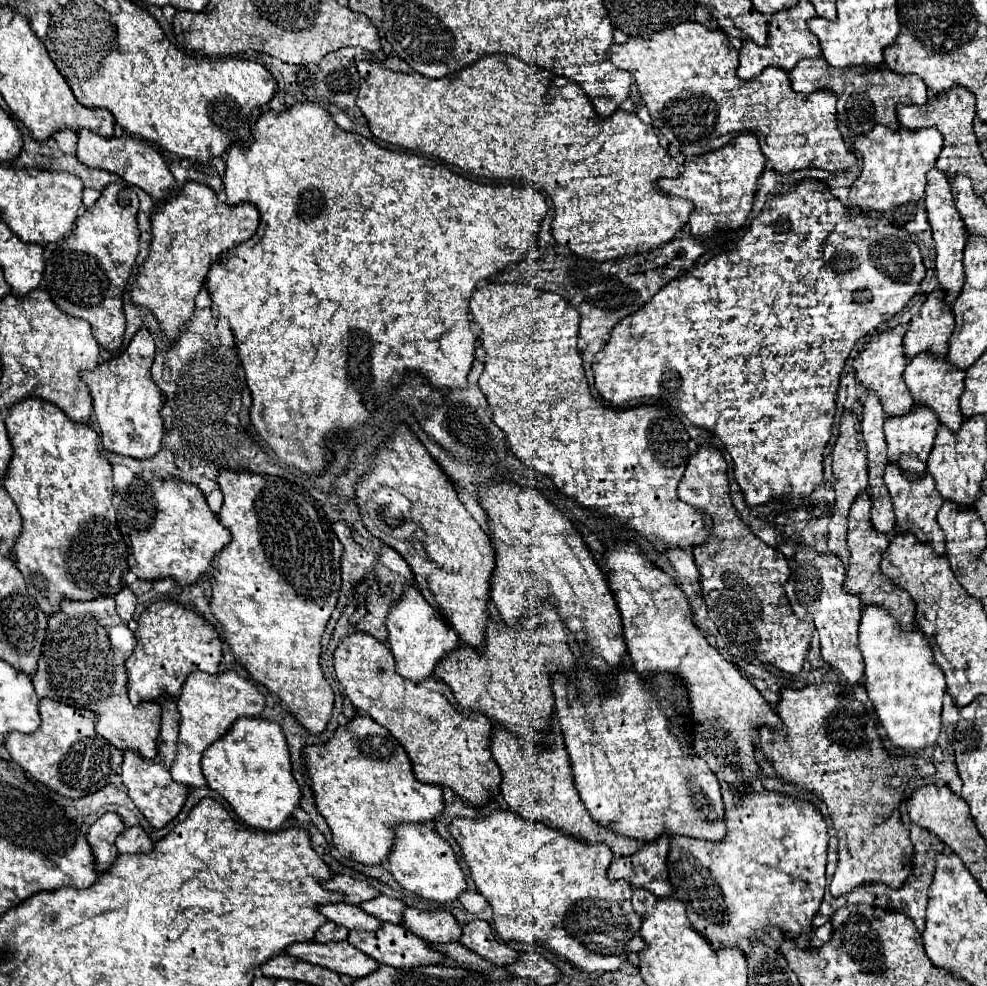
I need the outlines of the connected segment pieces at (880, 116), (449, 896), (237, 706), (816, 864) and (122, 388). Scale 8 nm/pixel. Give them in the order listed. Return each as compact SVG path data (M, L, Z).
M823 56L811 60L799 60L799 64L789 72L789 80L795 92L811 94L815 90L833 90L839 98L839 118L847 122L847 126L855 134L869 132L875 124L889 126L897 130L899 122L895 116L897 104L925 104L927 102L927 86L915 74L895 74L889 68L831 68Z
M433 822L429 824L397 824L395 842L387 858L387 868L393 878L409 892L433 900L433 902L453 902L463 890L467 890L465 874L457 864L451 846L435 832Z
M193 672L187 676L187 682L183 686L181 696L175 700L181 722L179 722L179 740L177 740L177 756L171 764L171 776L175 782L181 782L185 786L207 786L205 776L201 772L201 756L203 750L221 738L231 724L241 716L261 716L265 708L265 698L257 690L255 684L251 684L247 678L241 678L237 672L217 672L217 674L203 674Z
M765 790L763 794L747 794L741 802L725 808L725 824L727 838L719 842L693 840L687 836L671 836L669 840L667 870L673 896L687 906L693 928L705 936L713 948L739 946L739 938L743 938L743 944L751 942L755 940L755 930L769 930L771 926L781 928L789 936L807 936L825 892L829 834L821 812L809 800L795 800Z
M139 328L121 354L105 360L95 370L81 372L81 378L87 382L93 396L93 410L101 428L103 448L107 452L117 452L133 458L147 458L159 452L163 438L163 424L159 412L165 404L165 398L151 378L153 360L153 336L147 328Z

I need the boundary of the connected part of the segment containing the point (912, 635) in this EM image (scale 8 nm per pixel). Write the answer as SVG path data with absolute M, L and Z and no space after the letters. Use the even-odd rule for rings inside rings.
M863 606L859 650L865 660L865 688L889 740L901 750L935 746L941 730L941 708L947 692L945 676L921 630L903 632L899 622L879 606Z

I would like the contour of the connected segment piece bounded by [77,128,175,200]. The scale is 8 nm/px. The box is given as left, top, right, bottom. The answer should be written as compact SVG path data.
M85 128L77 132L77 138L79 138L77 140L77 158L83 164L87 164L89 168L101 168L101 170L107 170L107 172L115 172L123 180L127 180L129 184L135 184L135 186L143 188L155 200L167 200L173 194L175 178L169 172L161 154L155 148L151 148L147 142L137 140L129 134L103 138L103 136L99 136L91 130L85 130Z

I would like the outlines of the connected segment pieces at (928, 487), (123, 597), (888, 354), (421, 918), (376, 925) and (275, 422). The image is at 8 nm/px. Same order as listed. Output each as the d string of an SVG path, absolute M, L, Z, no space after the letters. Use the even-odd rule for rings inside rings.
M889 464L883 478L885 478L889 494L893 498L893 506L895 506L895 516L897 516L895 532L911 532L911 534L919 536L921 542L929 542L935 552L945 554L945 536L937 524L937 512L943 504L943 498L939 496L937 488L935 488L933 476L927 474L927 476L919 476L919 480L907 480L907 476L903 476L899 472L899 468L895 468L895 464Z
M123 588L121 592L115 594L115 602L117 602L117 612L119 612L119 616L121 616L125 622L129 622L131 616L133 616L135 604L137 604L135 594L133 594L129 588Z
M909 324L895 326L889 332L881 332L871 336L867 344L863 344L859 356L853 360L853 368L857 372L857 378L867 390L873 390L879 394L883 410L887 416L901 416L907 414L913 408L911 392L907 392L907 384L903 384L903 372L907 366L907 356L903 352L903 336L907 332Z
M405 908L403 926L433 944L457 942L463 932L455 916L443 910L427 912L427 910L417 910L417 908Z
M335 902L335 904L323 904L319 906L319 912L339 924L339 926L345 926L349 930L379 930L381 928L381 920L363 912L359 906L353 906L353 904L345 904L345 902Z
M295 102L291 108L287 108L285 112L279 112L275 114L273 110L267 110L267 112L261 112L257 122L253 124L251 128L251 138L253 144L231 144L231 148L227 150L227 156L225 156L225 175L223 176L223 191L226 195L227 204L241 204L241 202L253 202L253 204L259 204L259 212L261 212L261 222L259 222L259 228L255 232L255 236L251 240L247 240L245 244L239 244L231 250L227 250L219 262L215 262L207 274L207 282L205 286L209 288L209 294L211 294L211 300L213 304L217 306L219 310L219 316L225 316L229 318L231 322L231 330L235 334L235 342L237 342L237 350L239 350L239 358L241 358L241 364L245 368L245 376L247 376L247 386L251 390L251 396L253 396L253 406L251 406L251 422L253 426L257 428L257 432L263 436L263 440L273 448L273 452L279 456L281 462L285 464L293 464L295 468L307 472L307 474L319 474L323 472L325 468L325 444L327 440L331 438L331 432L341 432L341 430L353 430L357 428L359 424L363 424L369 416L371 416L371 408L375 402L379 402L381 396L389 396L393 392L393 388L399 384L403 372L407 370L415 370L415 372L421 372L433 386L437 388L465 388L467 386L467 374L469 374L469 366L473 364L475 360L475 334L471 332L471 326L469 326L469 298L471 294L477 290L477 284L487 280L489 276L497 274L499 270L503 270L505 266L513 264L513 262L519 262L525 252L535 244L537 236L539 236L539 226L547 214L547 204L545 204L545 198L543 194L529 186L529 184L479 184L479 182L473 182L469 178L463 178L455 172L451 172L447 166L443 164L433 164L431 160L423 158L423 156L415 156L415 154L407 154L407 152L391 152L387 148L379 148L373 140L361 136L361 134L355 134L355 132L345 132L341 130L331 114L321 108L319 104L313 104L313 102L307 102L307 104L301 104L301 102Z

